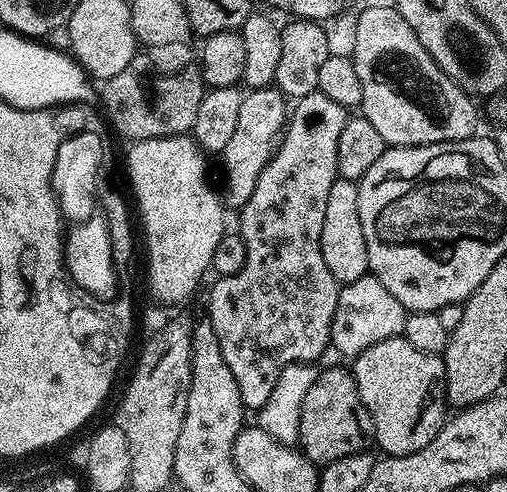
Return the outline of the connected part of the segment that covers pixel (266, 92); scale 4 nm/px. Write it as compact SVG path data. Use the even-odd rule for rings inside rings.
M274 85L248 89L241 100L241 116L229 144L221 155L223 161L223 186L221 197L228 207L241 208L257 188L257 176L275 153L289 117L288 99Z

